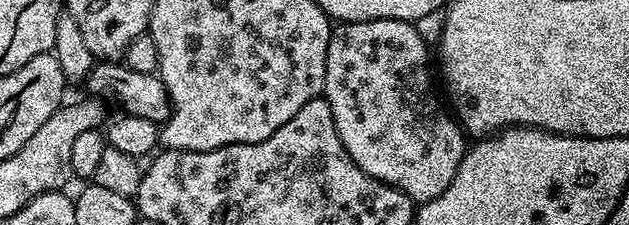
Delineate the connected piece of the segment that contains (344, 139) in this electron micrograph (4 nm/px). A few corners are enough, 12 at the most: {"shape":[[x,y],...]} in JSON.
{"shape":[[403,20],[334,25],[323,97],[367,176],[420,204],[467,135]]}

